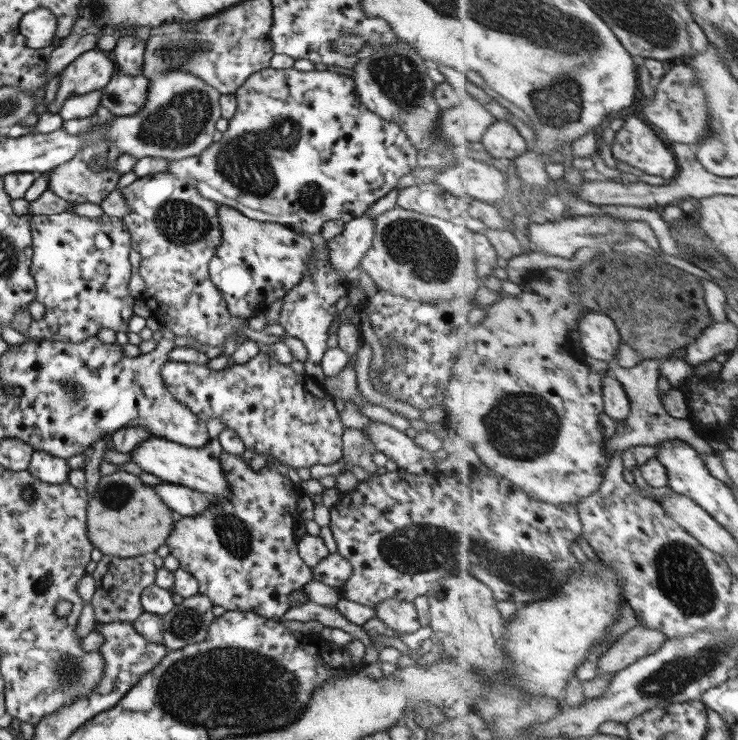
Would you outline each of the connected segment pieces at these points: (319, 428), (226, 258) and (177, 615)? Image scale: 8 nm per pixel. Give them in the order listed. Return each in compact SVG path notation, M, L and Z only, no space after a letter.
M260 352L246 363L234 362L222 370L211 370L202 363L169 360L160 375L174 398L195 416L204 422L208 422L209 418L219 419L225 430L235 432L245 449L252 449L255 455L270 455L281 467L288 465L297 471L316 464L332 465L343 458L342 436L345 427L334 405L334 397L315 378L306 373L296 373L290 365L280 363L275 356Z
M223 205L219 206L218 218L222 242L208 265L211 281L220 290L234 318L251 318L264 313L307 272L312 241L309 236L302 236L282 224L258 222Z
M199 592L184 599L181 604L174 605L170 612L162 615L162 644L168 651L180 650L206 638L208 628L215 619L213 605L206 595Z

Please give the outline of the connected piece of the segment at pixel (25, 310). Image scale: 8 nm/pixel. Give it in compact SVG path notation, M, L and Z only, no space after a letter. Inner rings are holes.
M64 212L53 216L30 216L32 227L32 264L30 274L34 276L36 283L36 298L34 301L41 302L45 307L42 319L32 318L29 311L30 304L20 306L14 314L12 328L26 336L36 337L38 340L64 341L79 343L90 337L95 337L102 328L115 330L116 332L128 330L128 324L133 314L135 298L128 289L132 265L128 261L128 254L132 246L132 239L128 227L123 219L110 217L105 214L96 220L86 218L82 214ZM98 232L104 232L111 240L110 248L98 249L94 245L94 238Z

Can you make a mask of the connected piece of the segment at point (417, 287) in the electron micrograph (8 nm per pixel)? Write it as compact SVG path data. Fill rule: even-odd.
M396 206L374 219L372 246L364 254L360 269L368 272L377 287L413 301L436 303L436 300L452 300L462 295L471 298L486 284L478 272L477 235L472 227L441 220L440 215L425 216Z

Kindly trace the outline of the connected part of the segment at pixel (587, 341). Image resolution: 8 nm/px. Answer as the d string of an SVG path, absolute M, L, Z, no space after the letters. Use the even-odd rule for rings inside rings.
M588 310L579 326L583 353L607 363L614 361L623 342L616 321L608 313Z

